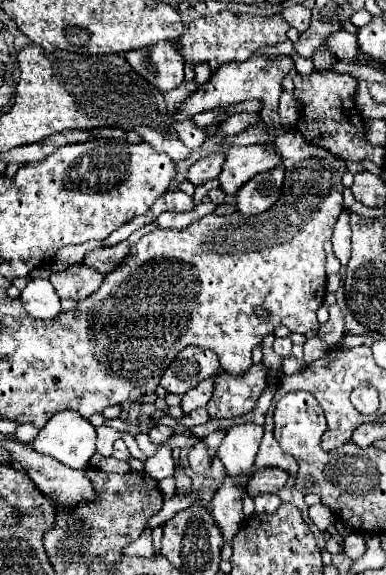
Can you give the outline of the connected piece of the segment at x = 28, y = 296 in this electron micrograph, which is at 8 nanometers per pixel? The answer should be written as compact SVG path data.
M35 278L35 280L31 280L25 286L25 290L21 292L21 300L23 300L25 310L33 318L55 320L57 314L63 312L61 300L59 300L53 284L49 284L47 278Z

